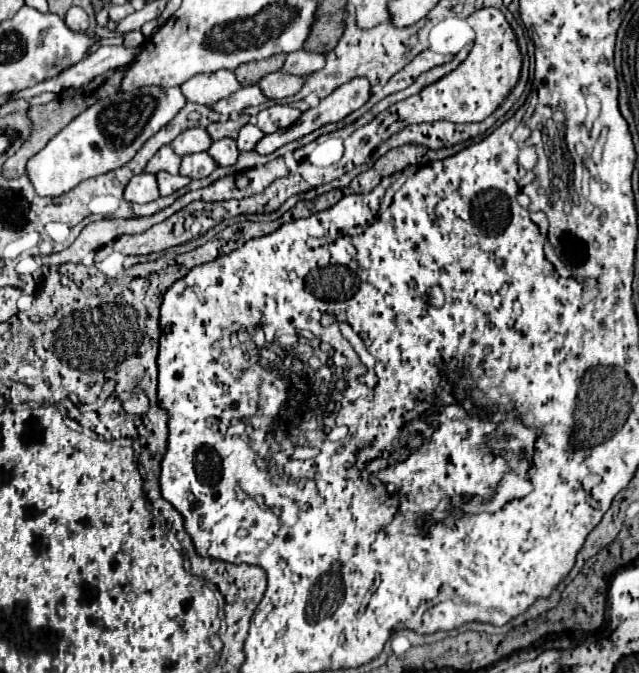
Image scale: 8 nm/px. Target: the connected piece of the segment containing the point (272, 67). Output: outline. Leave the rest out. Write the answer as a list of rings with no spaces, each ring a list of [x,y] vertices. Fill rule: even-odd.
[[[275,54],[271,58],[259,60],[259,62],[247,62],[247,64],[239,66],[233,74],[235,74],[235,78],[239,78],[241,86],[251,86],[251,84],[257,84],[265,74],[281,70],[283,62],[285,62],[285,54]]]

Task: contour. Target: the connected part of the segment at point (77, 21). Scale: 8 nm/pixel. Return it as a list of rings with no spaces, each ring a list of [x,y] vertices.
[[[71,6],[65,16],[65,22],[75,32],[85,32],[89,28],[89,16],[81,6]]]

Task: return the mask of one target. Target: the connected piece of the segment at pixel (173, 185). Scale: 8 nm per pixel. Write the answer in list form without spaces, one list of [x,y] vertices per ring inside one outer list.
[[[159,172],[157,174],[157,182],[159,182],[159,190],[161,190],[161,196],[169,196],[173,192],[177,192],[179,188],[187,186],[191,182],[191,178],[185,178],[185,176],[179,176],[179,174],[167,174],[167,172]]]

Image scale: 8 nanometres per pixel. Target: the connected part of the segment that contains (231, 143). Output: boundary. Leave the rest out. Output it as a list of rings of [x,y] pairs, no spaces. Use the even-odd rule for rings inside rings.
[[[221,138],[221,140],[213,142],[207,152],[211,154],[211,158],[219,166],[233,166],[237,162],[237,156],[239,156],[239,148],[237,148],[235,140],[231,140],[231,138]]]

